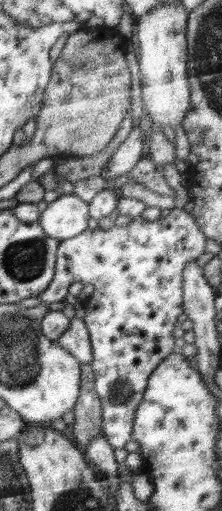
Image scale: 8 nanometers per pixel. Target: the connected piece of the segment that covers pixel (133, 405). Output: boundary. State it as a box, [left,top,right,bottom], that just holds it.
[38,208,206,448]

